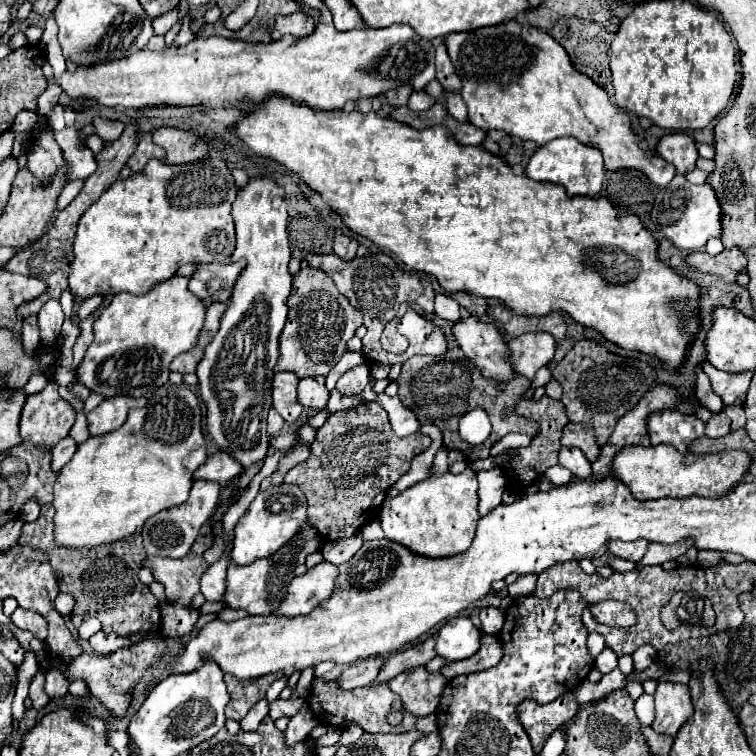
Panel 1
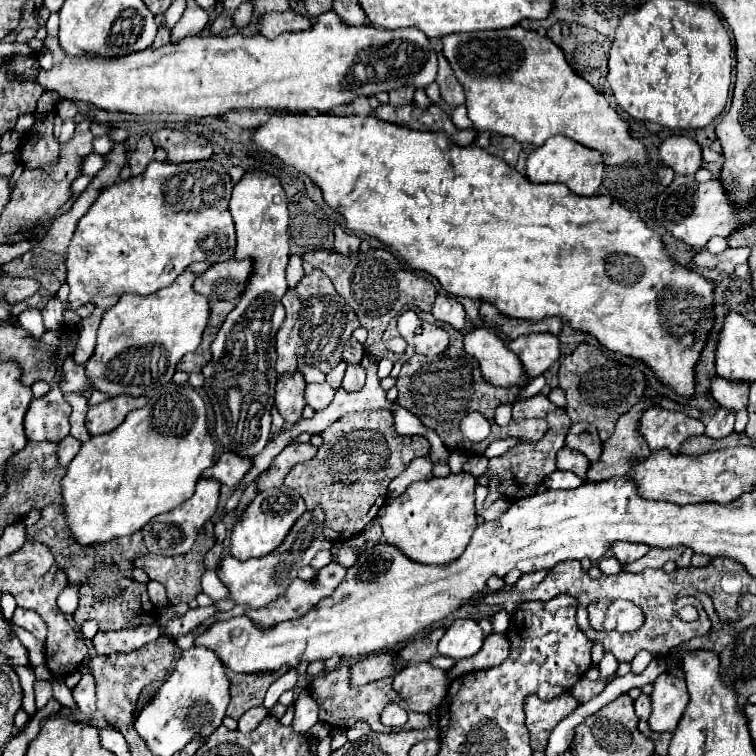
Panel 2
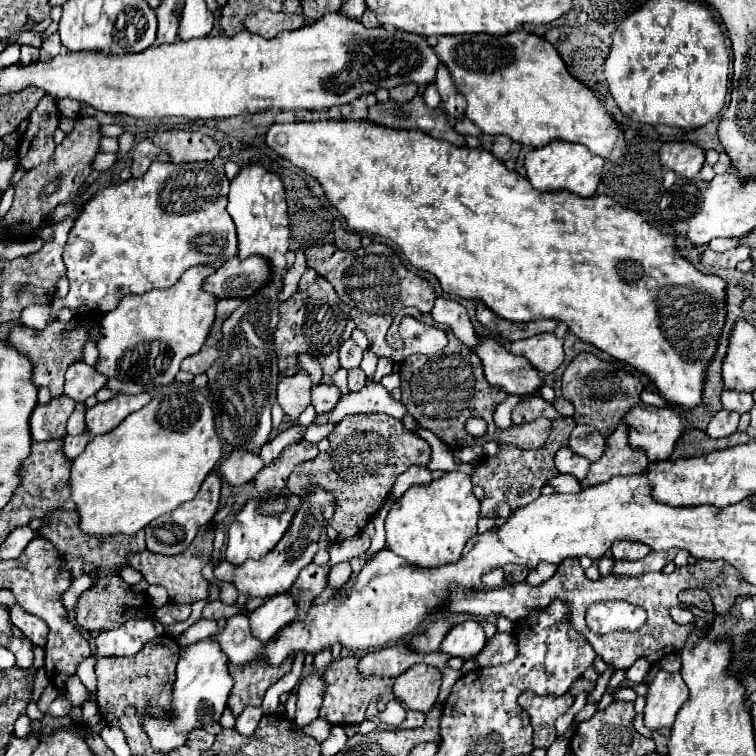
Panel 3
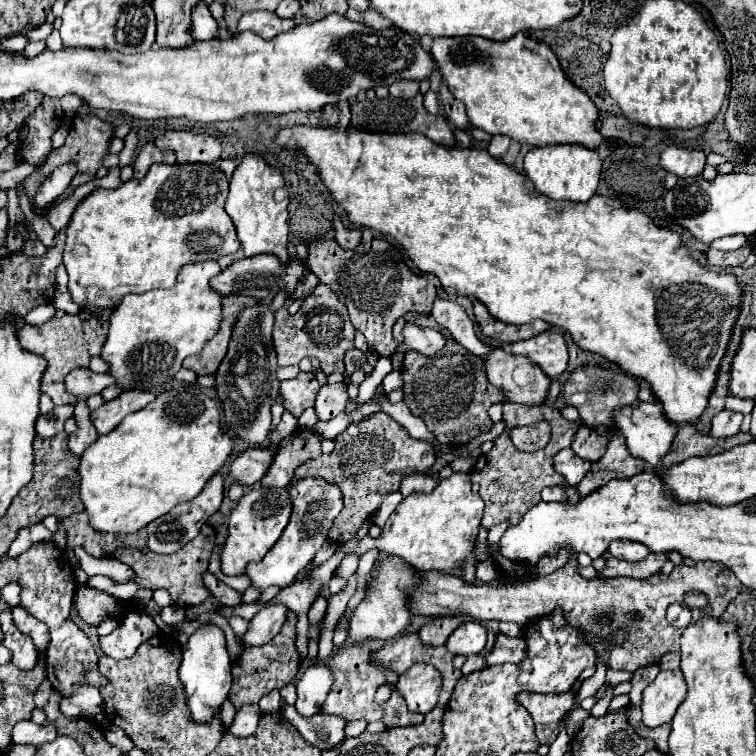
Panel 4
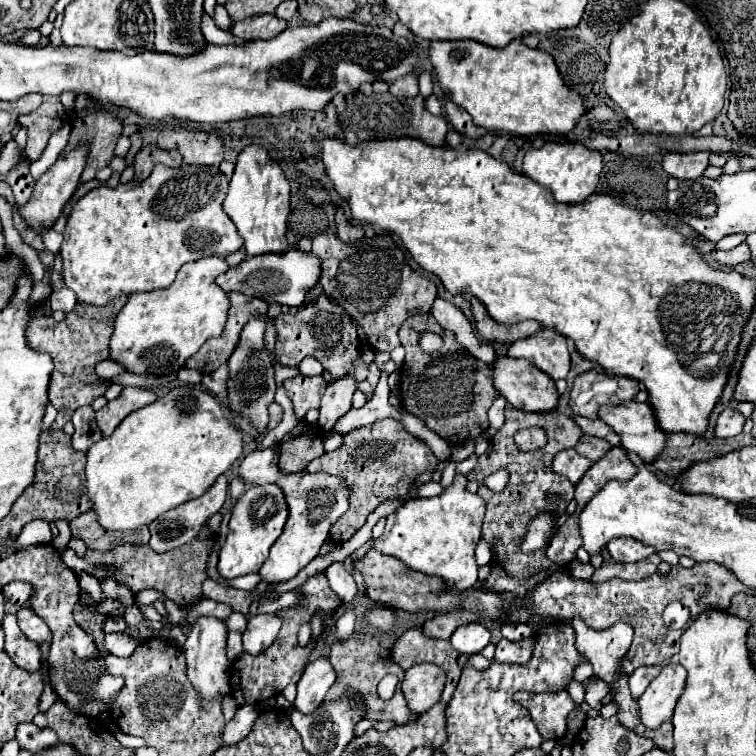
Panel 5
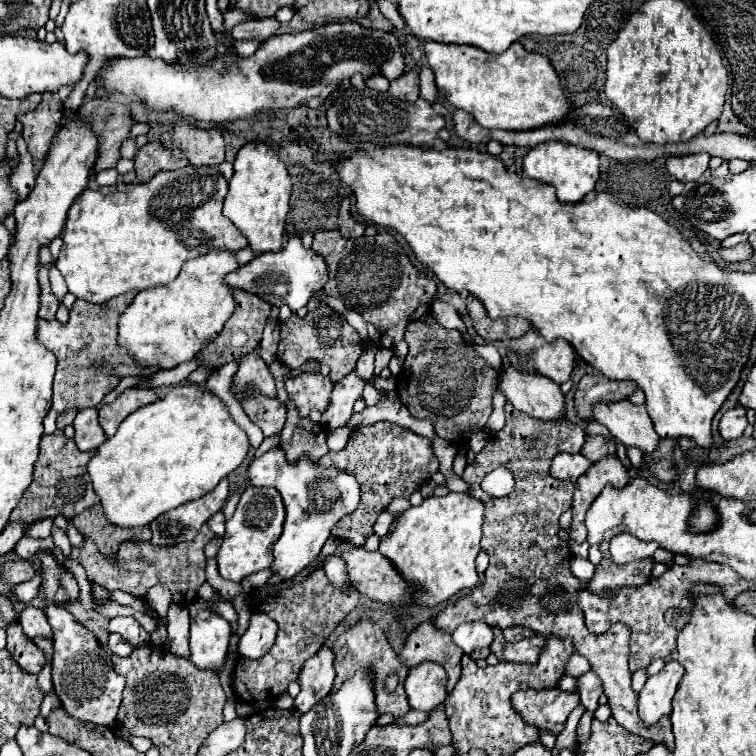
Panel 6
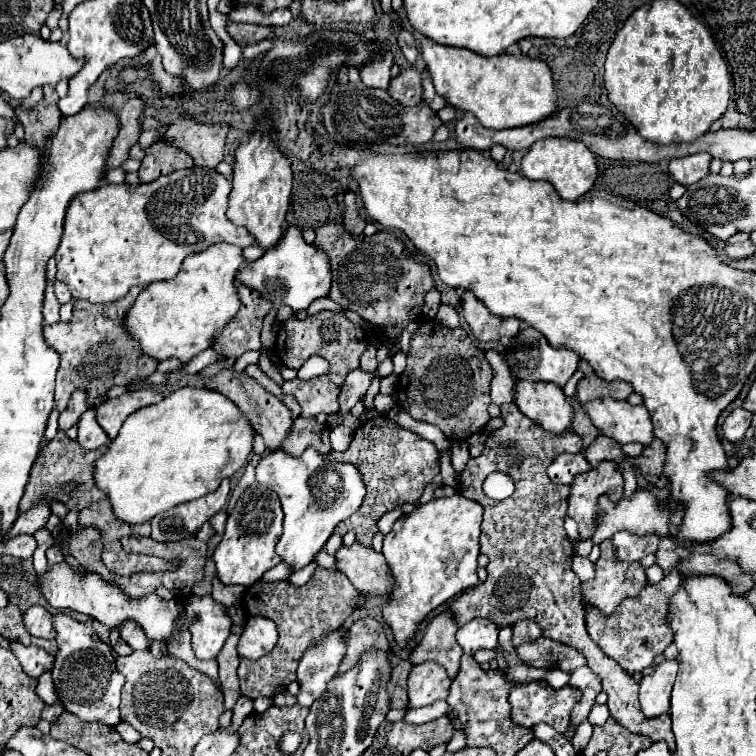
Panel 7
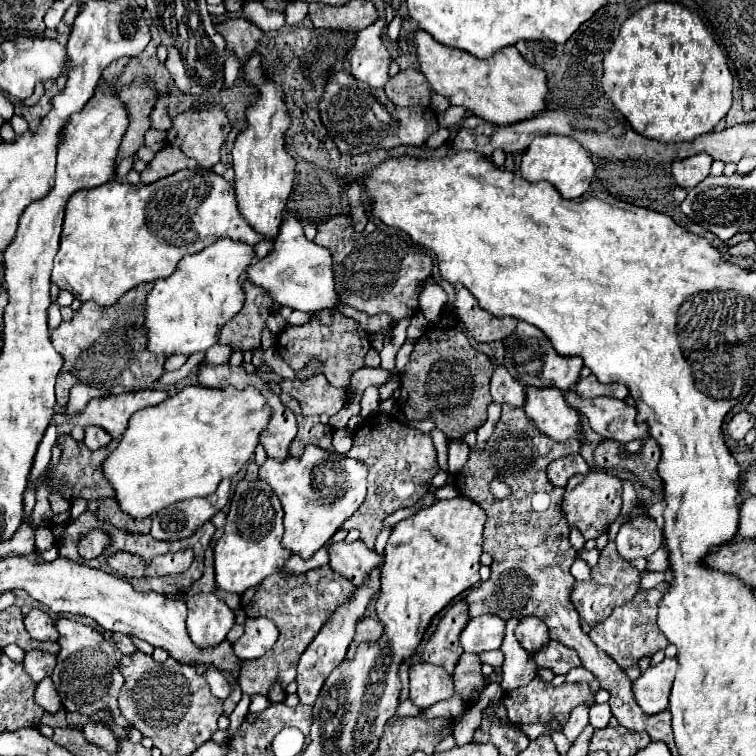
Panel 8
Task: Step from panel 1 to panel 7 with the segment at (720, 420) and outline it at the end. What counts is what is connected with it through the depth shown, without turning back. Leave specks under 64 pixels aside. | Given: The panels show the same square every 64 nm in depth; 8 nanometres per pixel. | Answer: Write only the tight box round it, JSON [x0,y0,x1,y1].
[722,408,752,442]

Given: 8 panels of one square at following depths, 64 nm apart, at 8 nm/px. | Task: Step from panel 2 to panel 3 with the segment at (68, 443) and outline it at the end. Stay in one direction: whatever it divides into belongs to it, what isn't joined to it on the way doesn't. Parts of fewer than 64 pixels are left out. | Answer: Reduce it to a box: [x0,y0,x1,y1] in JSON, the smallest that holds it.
[62,432,88,460]

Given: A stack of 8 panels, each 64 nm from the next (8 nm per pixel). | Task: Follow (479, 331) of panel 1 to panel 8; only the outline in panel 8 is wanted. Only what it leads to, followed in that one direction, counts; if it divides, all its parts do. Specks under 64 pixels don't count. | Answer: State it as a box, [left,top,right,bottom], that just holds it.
[524,386,580,442]

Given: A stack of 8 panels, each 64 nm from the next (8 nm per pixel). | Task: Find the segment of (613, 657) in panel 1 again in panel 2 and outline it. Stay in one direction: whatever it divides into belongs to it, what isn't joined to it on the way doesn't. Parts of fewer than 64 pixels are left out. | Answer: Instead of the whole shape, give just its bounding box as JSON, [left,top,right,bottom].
[598,651,619,678]

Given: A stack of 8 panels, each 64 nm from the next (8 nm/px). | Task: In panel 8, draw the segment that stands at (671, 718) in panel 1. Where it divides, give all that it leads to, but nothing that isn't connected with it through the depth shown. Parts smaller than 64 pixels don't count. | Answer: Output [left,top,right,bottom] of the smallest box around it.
[634,658,678,714]

